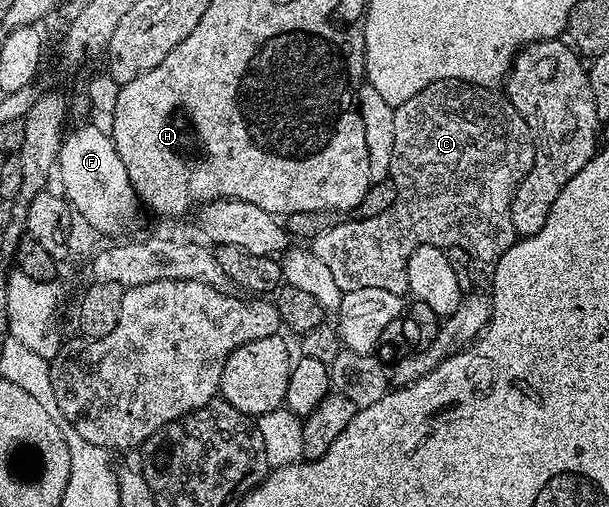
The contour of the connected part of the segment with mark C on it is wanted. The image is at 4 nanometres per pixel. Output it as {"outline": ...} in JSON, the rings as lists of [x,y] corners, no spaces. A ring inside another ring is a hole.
{"outline":[[[433,82],[428,84],[412,100],[404,100],[404,104],[394,107],[394,119],[396,120],[396,140],[392,140],[392,164],[390,169],[394,172],[394,178],[397,178],[399,199],[396,212],[389,212],[377,218],[377,221],[362,222],[362,225],[342,226],[341,229],[332,230],[328,226],[320,229],[318,235],[314,238],[312,249],[314,255],[320,260],[324,260],[325,266],[332,271],[332,277],[336,279],[336,284],[340,284],[343,292],[358,288],[384,288],[385,291],[405,295],[410,289],[408,284],[408,260],[412,252],[421,246],[440,246],[449,248],[459,246],[464,248],[471,256],[471,259],[487,264],[497,262],[504,252],[516,241],[512,216],[510,215],[510,205],[514,199],[516,188],[528,176],[528,172],[534,163],[534,137],[520,112],[510,103],[510,99],[503,96],[497,89],[488,86],[473,86],[470,82]]]}

